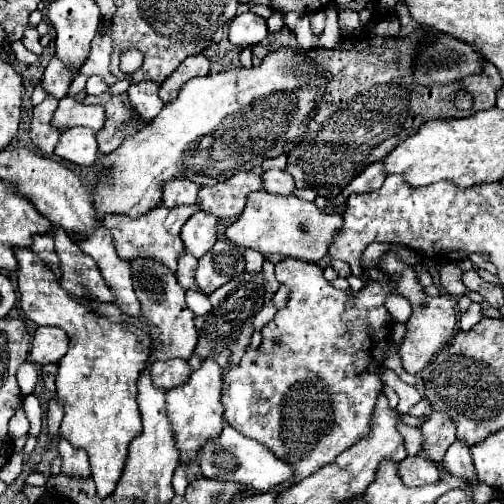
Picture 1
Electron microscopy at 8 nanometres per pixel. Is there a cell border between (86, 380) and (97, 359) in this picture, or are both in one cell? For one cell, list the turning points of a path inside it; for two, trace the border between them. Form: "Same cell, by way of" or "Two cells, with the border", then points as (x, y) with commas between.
Same cell, by way of (94, 376)

